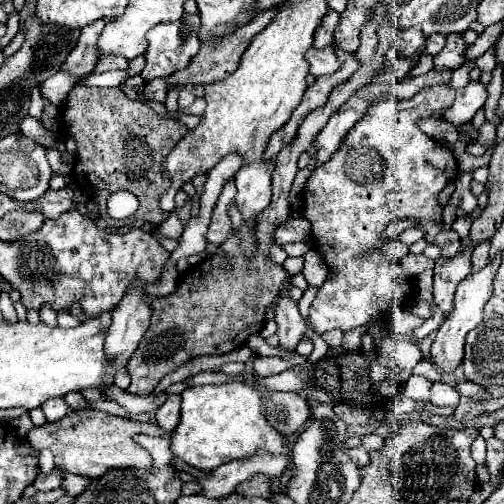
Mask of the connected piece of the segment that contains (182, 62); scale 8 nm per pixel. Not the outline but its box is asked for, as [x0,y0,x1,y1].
[140,14,200,82]

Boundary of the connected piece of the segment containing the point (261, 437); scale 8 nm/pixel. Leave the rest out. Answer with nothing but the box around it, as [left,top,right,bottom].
[170,382,282,470]

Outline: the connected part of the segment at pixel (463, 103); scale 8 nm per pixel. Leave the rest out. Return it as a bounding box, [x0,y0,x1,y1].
[444,80,488,126]

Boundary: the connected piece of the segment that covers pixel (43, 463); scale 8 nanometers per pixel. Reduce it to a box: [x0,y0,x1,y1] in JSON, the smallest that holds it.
[39,449,55,474]

